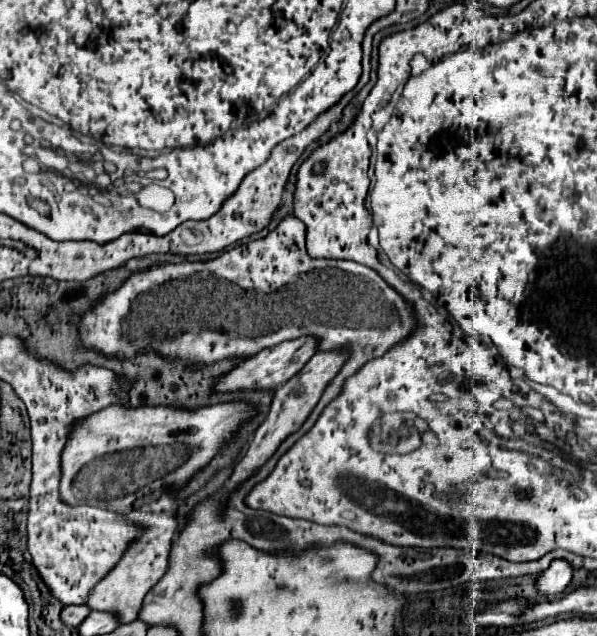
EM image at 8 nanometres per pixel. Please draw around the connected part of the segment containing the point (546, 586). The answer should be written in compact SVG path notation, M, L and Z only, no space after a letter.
M555 559L551 567L539 575L537 587L545 595L561 593L571 583L571 577L573 577L573 567L565 559Z

